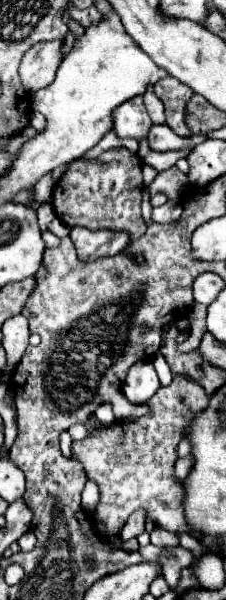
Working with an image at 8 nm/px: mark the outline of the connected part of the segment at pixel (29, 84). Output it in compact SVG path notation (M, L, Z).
M64 40L38 42L22 58L20 76L22 76L24 88L30 94L52 84L56 70L62 62L62 44L64 44Z

